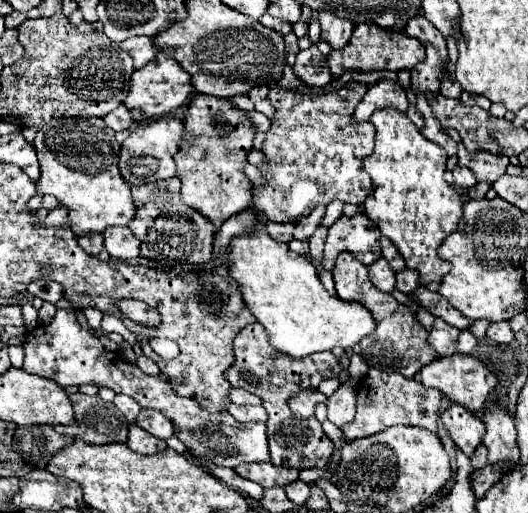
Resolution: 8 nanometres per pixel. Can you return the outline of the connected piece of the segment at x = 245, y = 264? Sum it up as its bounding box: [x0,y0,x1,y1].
[227,228,375,358]

